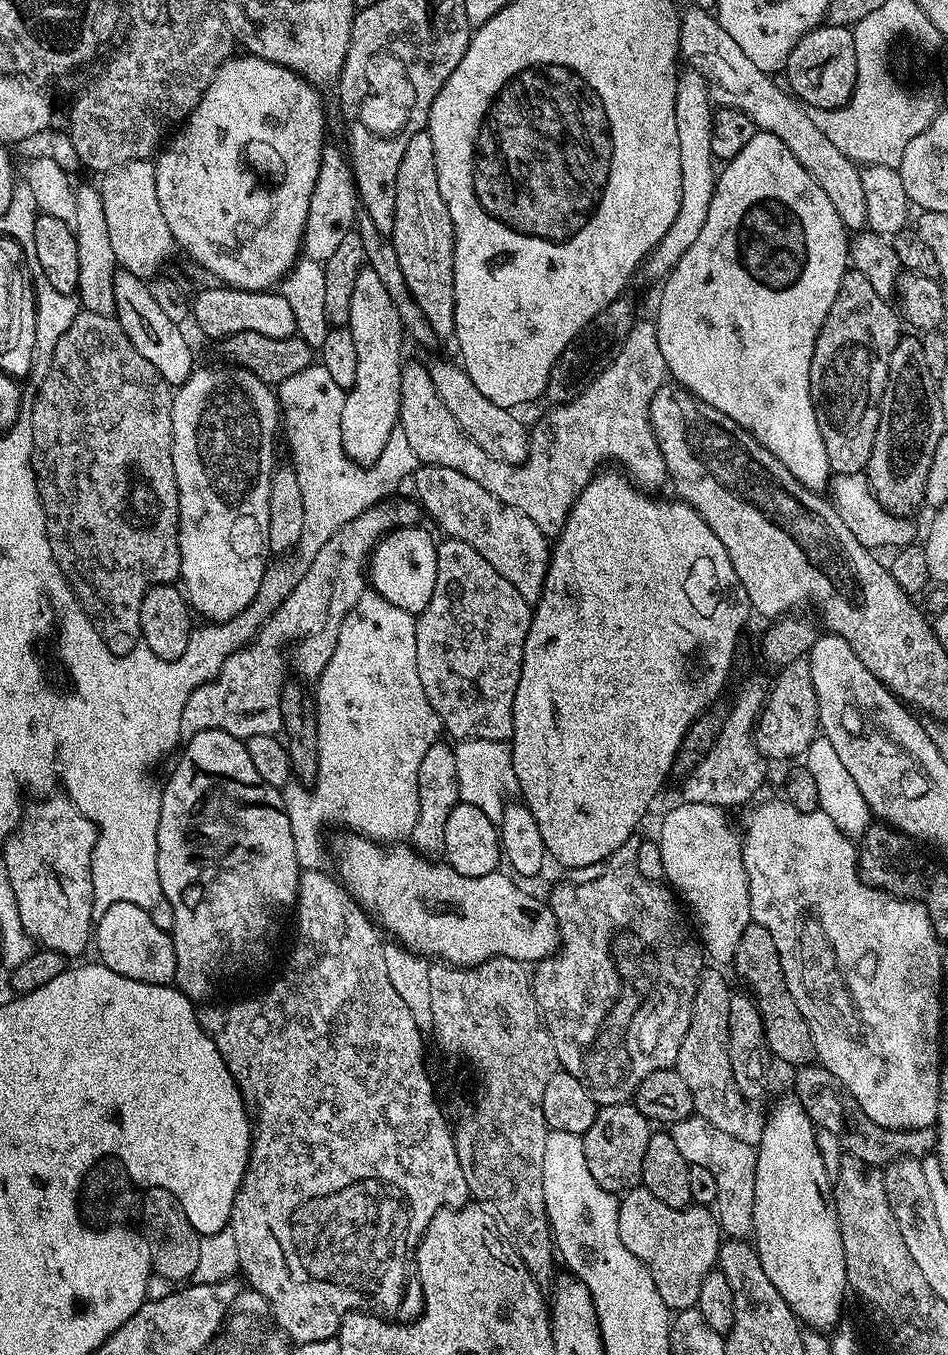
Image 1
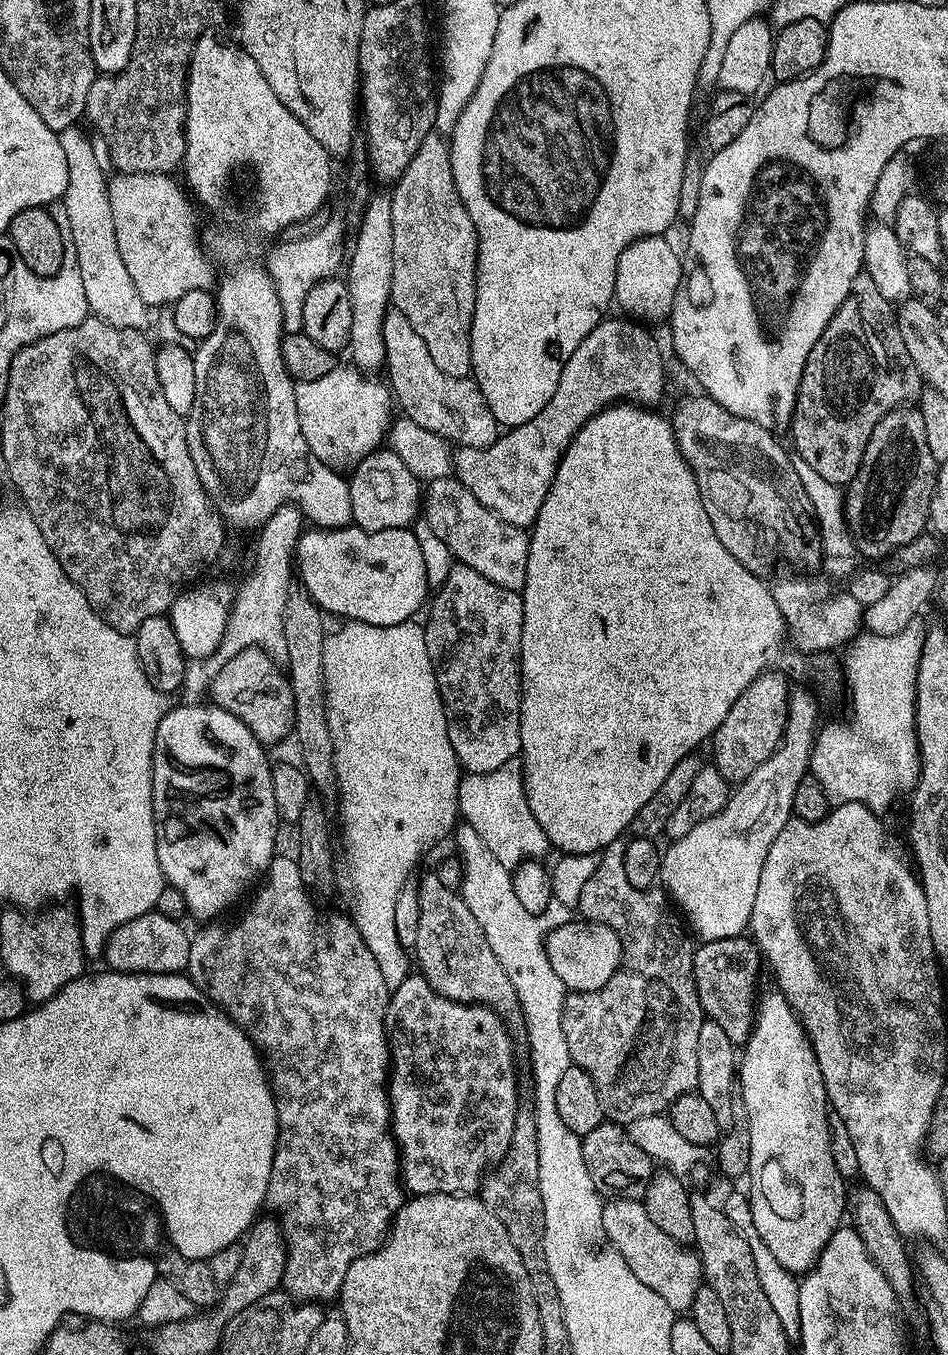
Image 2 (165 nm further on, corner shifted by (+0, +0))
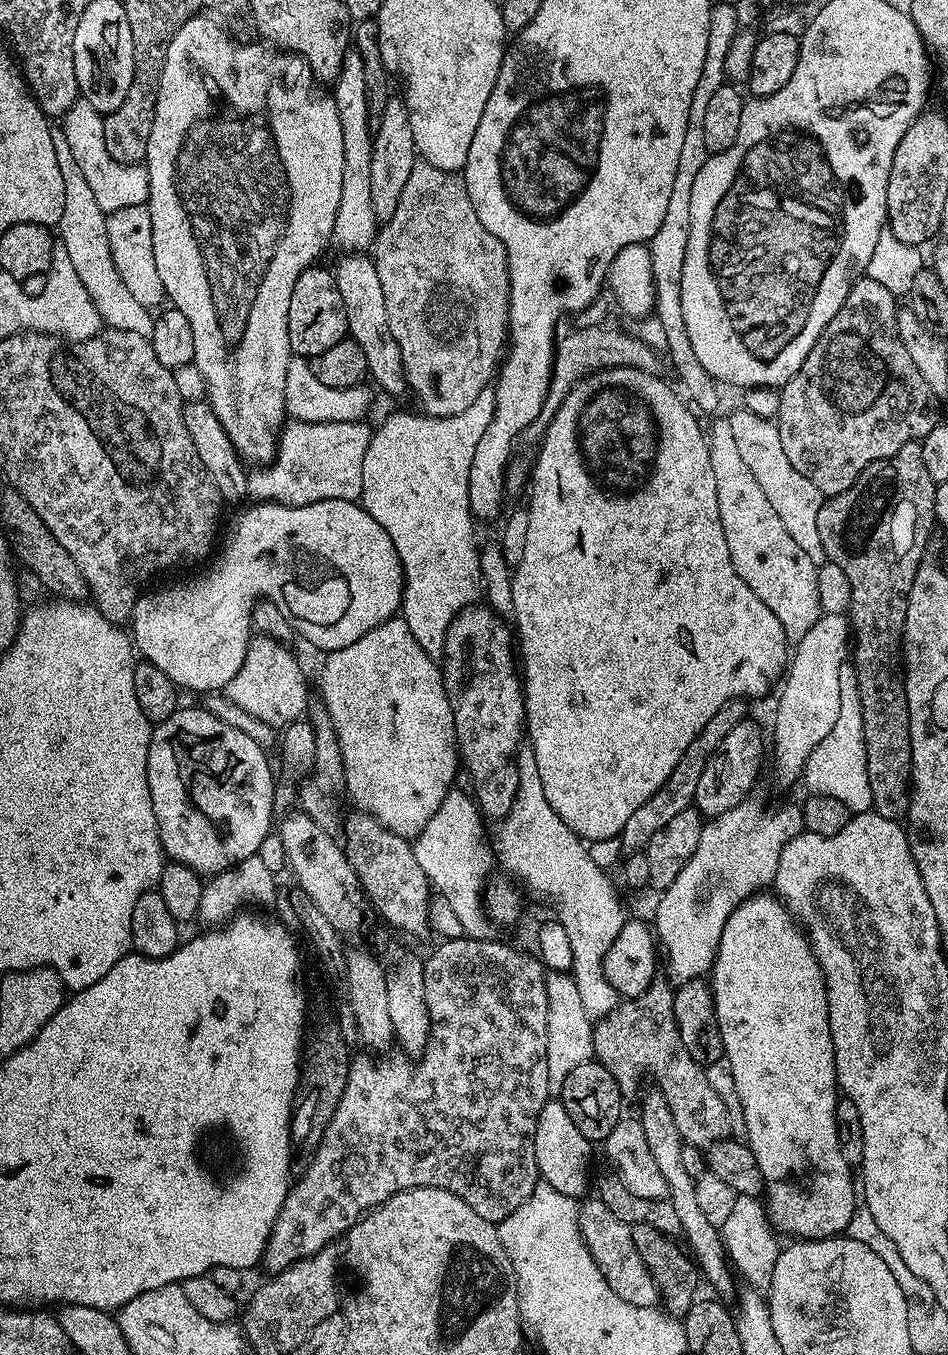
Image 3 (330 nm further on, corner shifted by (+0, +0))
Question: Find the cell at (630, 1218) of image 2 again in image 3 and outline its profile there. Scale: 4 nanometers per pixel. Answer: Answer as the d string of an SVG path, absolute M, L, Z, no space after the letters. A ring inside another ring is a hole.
M599 1198L585 1199L579 1205L580 1231L583 1232L588 1247L592 1250L592 1256L600 1267L600 1272L606 1278L606 1282L626 1302L643 1308L655 1308L660 1304L660 1287L654 1282L650 1270L646 1270L646 1262L634 1248L632 1241L632 1225L614 1218L614 1213L602 1203Z

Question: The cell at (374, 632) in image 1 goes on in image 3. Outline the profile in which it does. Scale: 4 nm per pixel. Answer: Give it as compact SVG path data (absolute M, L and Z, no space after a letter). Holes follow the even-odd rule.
M402 618L387 620L374 630L362 634L358 642L350 642L350 646L342 646L342 650L334 650L323 657L324 665L320 668L320 696L326 711L334 722L334 730L338 734L338 742L342 750L342 762L344 763L344 788L352 795L356 802L355 807L359 811L373 816L382 826L386 826L394 834L401 836L403 840L413 841L416 835L423 830L426 822L434 818L438 806L442 806L442 798L453 787L456 780L456 768L458 772L458 749L456 746L456 731L454 730L454 714L450 710L450 702L444 685L444 674L441 665L422 646L418 646L418 638L410 634L410 626Z

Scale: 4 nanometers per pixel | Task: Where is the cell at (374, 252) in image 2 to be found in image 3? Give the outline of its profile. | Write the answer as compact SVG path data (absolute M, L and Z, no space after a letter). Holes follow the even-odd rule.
M389 95L386 110L375 121L372 137L372 157L370 158L370 202L374 202L374 214L377 221L383 222L394 218L394 210L398 207L398 198L402 198L402 190L410 178L410 170L414 170L418 157L414 146L414 134L410 134L410 114L399 95Z

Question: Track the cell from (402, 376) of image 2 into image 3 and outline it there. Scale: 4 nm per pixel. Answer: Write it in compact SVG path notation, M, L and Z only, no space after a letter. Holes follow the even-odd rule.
M344 254L334 267L334 275L338 282L338 294L342 294L342 306L346 306L348 319L348 336L358 346L362 346L368 363L368 375L380 388L385 388L390 395L396 396L405 391L404 367L398 350L398 342L394 342L394 334L390 334L390 326L386 318L386 298L382 298L382 282L378 282L376 264L368 254Z

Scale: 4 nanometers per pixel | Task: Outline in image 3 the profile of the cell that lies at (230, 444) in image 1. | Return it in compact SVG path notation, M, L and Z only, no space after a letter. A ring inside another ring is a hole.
M201 14L190 18L178 34L168 43L168 49L164 52L164 58L160 66L160 85L156 91L156 105L154 106L154 122L150 126L150 138L146 146L146 154L143 163L147 165L149 172L149 198L147 201L150 210L150 230L154 238L154 267L158 270L158 278L162 278L164 295L170 301L171 307L177 308L189 319L190 327L193 330L194 358L192 363L198 366L200 377L204 380L204 391L206 401L217 415L218 421L222 424L233 448L241 460L252 466L267 466L276 457L276 445L278 437L286 423L286 366L290 366L293 358L293 350L290 346L290 334L288 333L288 315L290 314L290 294L294 291L294 282L298 282L298 274L302 274L308 268L317 263L316 260L324 252L324 247L329 247L334 230L334 222L338 214L338 201L342 199L342 122L338 122L338 110L336 103L332 101L331 95L327 91L319 92L317 85L312 78L312 71L308 64L300 56L291 52L277 50L267 43L260 44L239 44L236 40L231 40L224 33L224 28L219 19L213 18L208 14Z

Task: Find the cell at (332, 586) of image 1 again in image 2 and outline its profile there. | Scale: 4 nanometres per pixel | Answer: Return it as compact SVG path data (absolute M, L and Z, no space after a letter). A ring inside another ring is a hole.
M247 648L225 662L218 670L218 674L210 680L212 684L211 703L215 707L234 714L234 718L242 721L265 746L276 744L279 740L286 739L287 736L289 739L294 732L294 694L290 690L288 677L282 671L281 665L279 668L276 664L279 663L262 649Z

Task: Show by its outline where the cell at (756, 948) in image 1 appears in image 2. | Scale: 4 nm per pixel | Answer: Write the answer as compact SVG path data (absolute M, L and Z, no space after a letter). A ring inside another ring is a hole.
M744 934L734 938L705 940L692 953L692 973L698 1002L705 1017L722 1026L722 1030L726 1030L726 1038L730 1038L734 1046L748 1043L748 1035L756 1022L758 991L755 984L760 976L760 964L762 968L759 948Z

